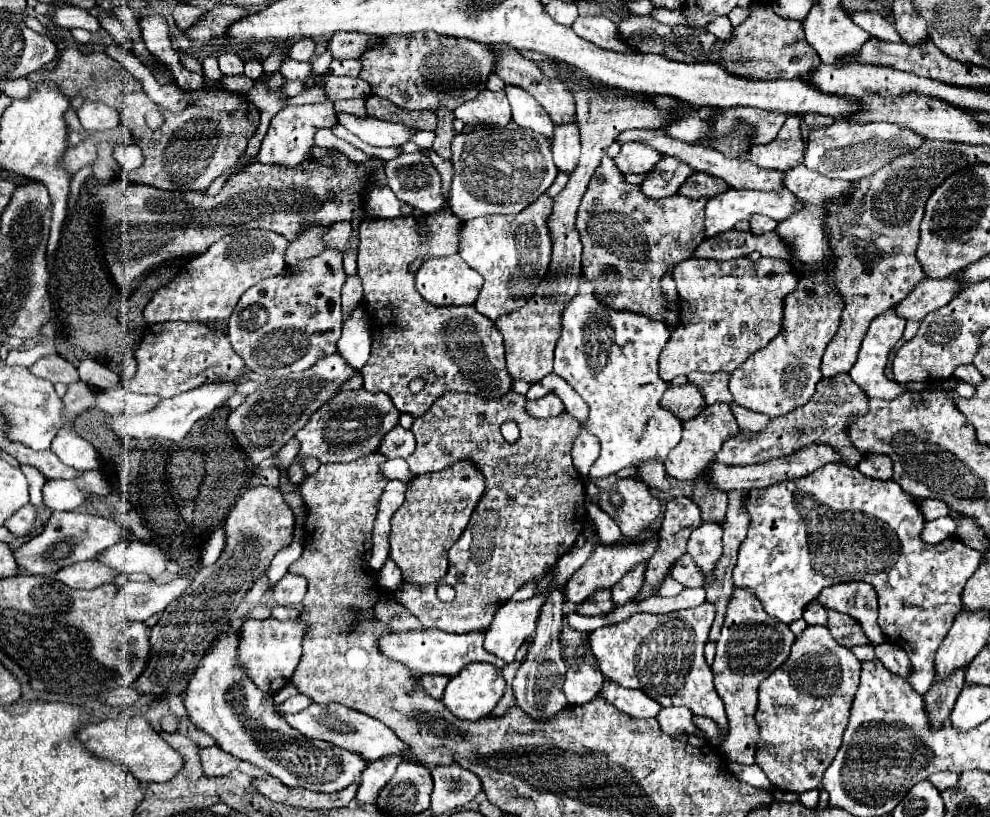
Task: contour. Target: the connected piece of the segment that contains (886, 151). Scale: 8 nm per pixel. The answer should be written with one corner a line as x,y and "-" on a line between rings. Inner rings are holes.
836,120
832,126
810,130
804,164
806,168
818,174
826,174
828,178
858,180
876,174
880,168
894,162
898,156
918,150
918,144
922,142
926,142
922,134
914,134
914,130
906,130
904,126
894,126
890,122
860,124
850,120

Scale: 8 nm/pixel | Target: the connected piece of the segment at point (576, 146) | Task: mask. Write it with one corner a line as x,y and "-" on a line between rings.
576,124
554,126
552,154
558,170
570,174
576,168
576,162
580,158
580,132

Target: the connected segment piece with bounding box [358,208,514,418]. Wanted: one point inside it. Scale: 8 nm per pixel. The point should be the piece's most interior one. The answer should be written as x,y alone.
452,348

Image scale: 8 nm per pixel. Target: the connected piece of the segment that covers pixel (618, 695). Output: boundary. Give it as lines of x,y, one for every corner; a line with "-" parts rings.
604,676
602,690
598,694
600,694
600,698
606,698
606,702
610,702
620,712
624,712
632,718
654,718
662,708
650,696
642,694
642,690
630,690
630,688
618,686
618,684
610,682
606,676

